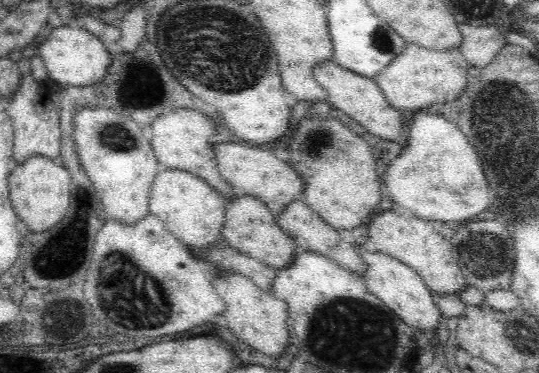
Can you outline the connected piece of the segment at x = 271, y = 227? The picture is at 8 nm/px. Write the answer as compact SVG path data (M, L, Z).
M239 194L236 199L227 203L224 217L221 239L231 248L277 270L285 268L293 260L293 255L298 250L294 240L280 229L275 223L274 213L257 198Z

